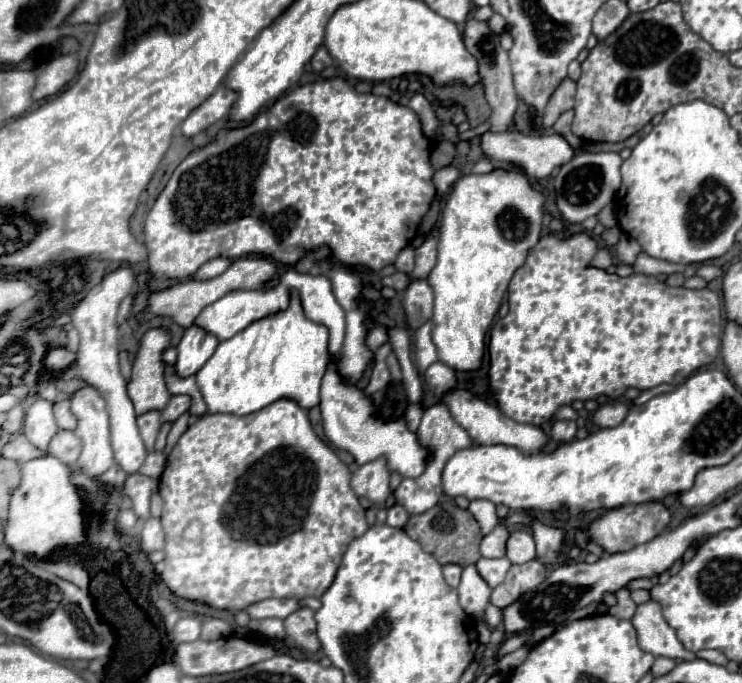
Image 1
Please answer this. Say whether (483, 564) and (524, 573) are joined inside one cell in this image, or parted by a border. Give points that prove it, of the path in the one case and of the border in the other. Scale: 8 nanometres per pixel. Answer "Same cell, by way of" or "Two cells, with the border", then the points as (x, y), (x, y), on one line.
Two cells, with the border (492, 589), (496, 588), (497, 586), (499, 586), (499, 584), (503, 583), (503, 580), (506, 578), (508, 569), (512, 565)

